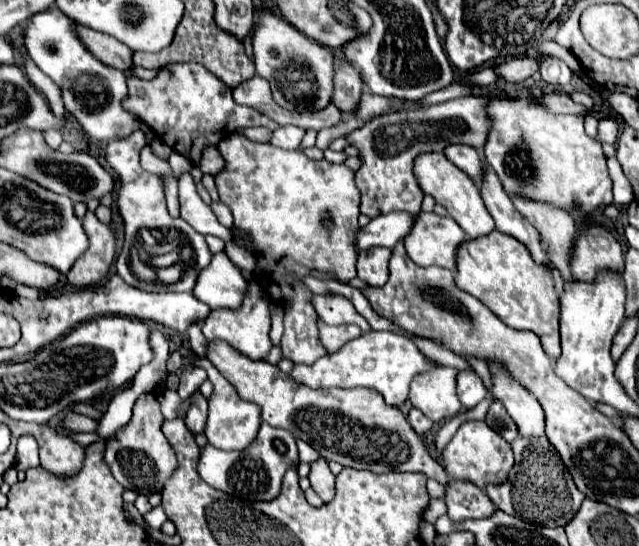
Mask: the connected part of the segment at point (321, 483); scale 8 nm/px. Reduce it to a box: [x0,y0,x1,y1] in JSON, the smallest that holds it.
[309,459,335,503]

